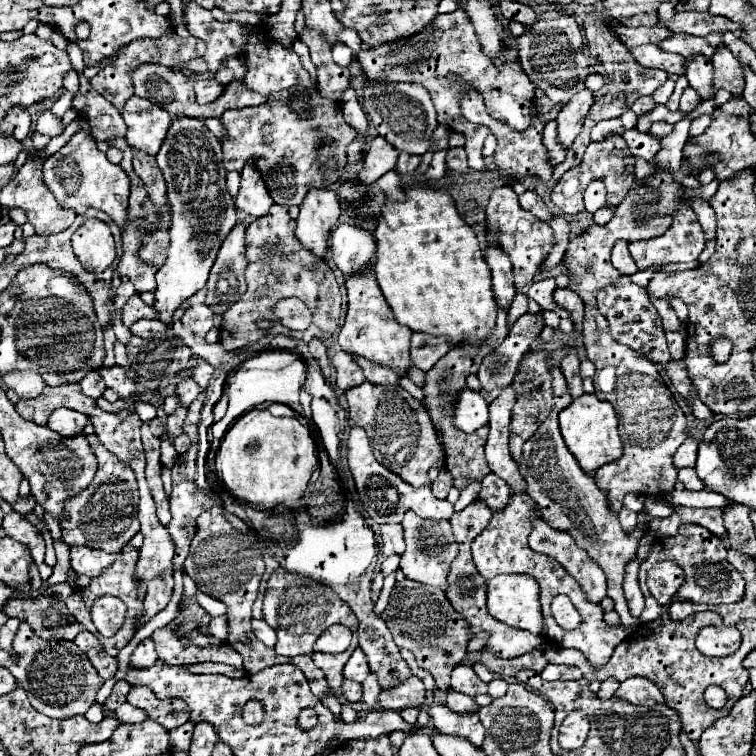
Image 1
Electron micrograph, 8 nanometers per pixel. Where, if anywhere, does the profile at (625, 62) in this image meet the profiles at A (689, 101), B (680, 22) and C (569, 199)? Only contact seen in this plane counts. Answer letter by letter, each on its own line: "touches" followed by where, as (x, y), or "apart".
A: apart
B: apart
C: touches (576, 164)

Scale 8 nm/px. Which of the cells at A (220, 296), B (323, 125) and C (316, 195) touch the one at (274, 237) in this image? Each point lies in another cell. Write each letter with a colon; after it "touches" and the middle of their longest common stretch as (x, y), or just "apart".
A: touches (243, 272)
B: touches (280, 204)
C: touches (303, 243)

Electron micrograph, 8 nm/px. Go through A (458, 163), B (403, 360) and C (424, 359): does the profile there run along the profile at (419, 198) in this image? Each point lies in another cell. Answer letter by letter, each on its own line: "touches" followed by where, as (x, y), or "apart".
A: apart
B: touches (389, 303)
C: touches (435, 335)

